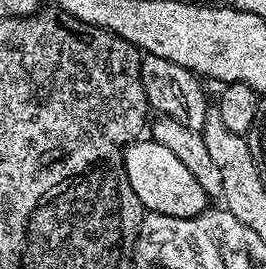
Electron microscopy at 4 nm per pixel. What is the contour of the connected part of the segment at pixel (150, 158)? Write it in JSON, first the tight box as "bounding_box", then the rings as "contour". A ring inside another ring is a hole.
{"bounding_box":[124,141,211,219],"contour":[[[138,141],[129,144],[124,152],[127,181],[131,181],[131,189],[135,189],[135,197],[139,197],[146,212],[186,219],[210,206],[211,200],[203,193],[203,185],[195,181],[191,169],[187,169],[171,149],[163,149],[163,145],[152,141]]]}

